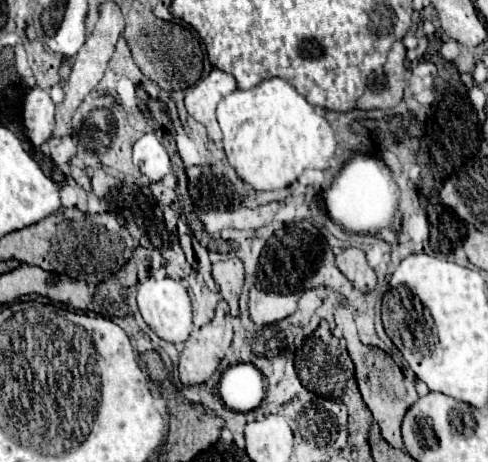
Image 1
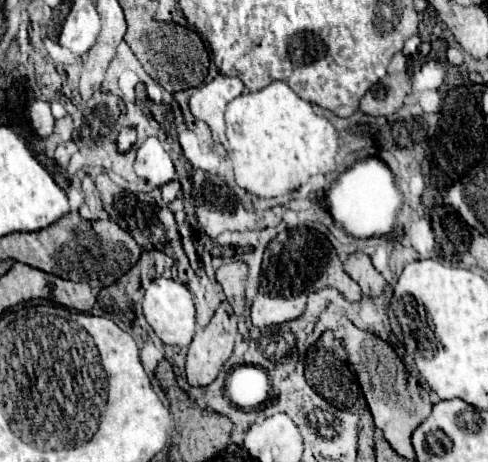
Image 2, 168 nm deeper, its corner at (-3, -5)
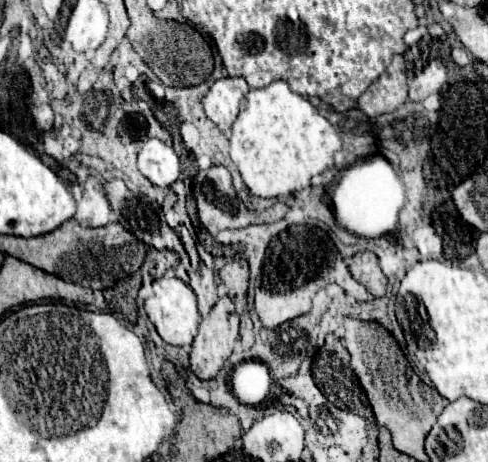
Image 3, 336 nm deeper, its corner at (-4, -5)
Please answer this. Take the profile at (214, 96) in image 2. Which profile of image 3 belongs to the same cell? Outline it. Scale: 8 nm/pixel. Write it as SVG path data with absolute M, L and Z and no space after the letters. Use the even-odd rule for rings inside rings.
M221 78L203 96L205 116L217 124L223 134L229 134L231 124L237 118L239 102L249 92L249 86L243 78Z

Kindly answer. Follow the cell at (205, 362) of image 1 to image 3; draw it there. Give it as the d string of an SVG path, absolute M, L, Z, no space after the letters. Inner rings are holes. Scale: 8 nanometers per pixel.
M227 296L219 298L219 302L209 312L209 316L201 322L199 334L193 340L193 350L189 354L191 372L199 380L211 380L211 378L215 378L217 372L223 368L225 360L231 356L237 338L239 338L239 314L235 312L235 306L233 306L233 302Z

